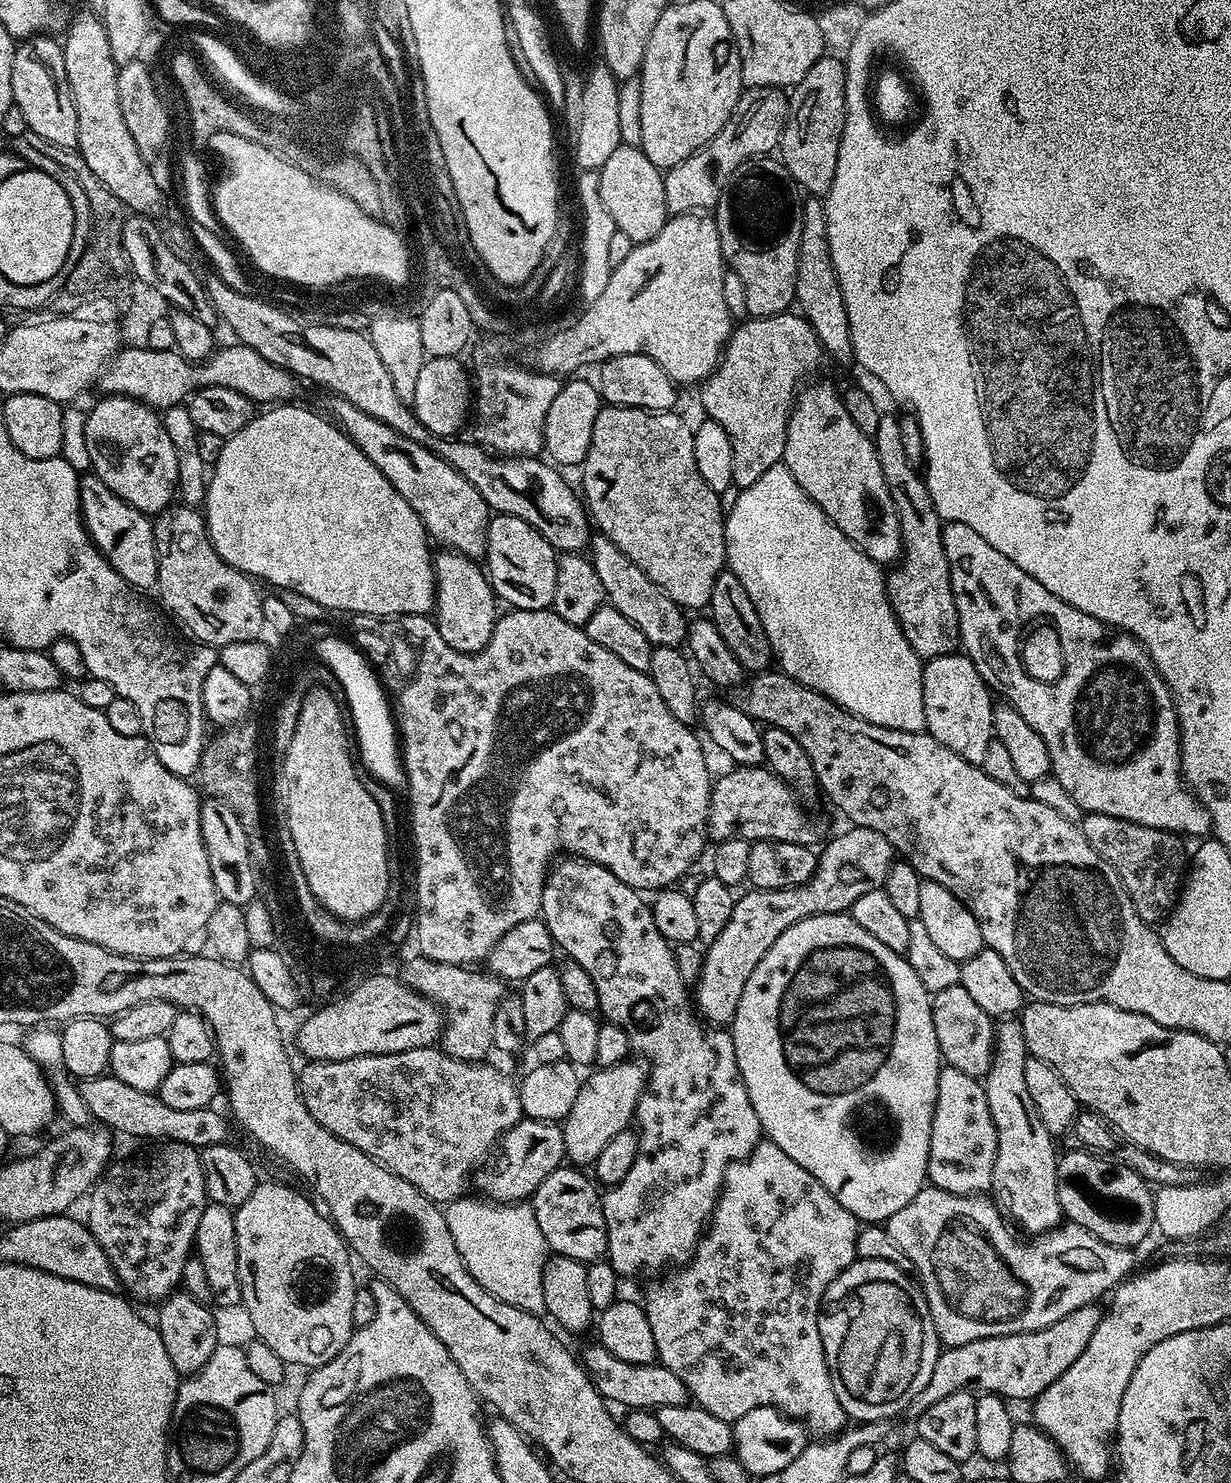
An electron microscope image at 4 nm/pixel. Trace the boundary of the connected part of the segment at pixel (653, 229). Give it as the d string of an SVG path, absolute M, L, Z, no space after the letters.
M621 144L610 158L598 169L600 177L600 197L602 206L610 218L614 218L617 232L626 234L633 245L646 242L662 230L662 226L669 218L666 206L666 192L664 190L664 172L646 158L644 151L635 144Z

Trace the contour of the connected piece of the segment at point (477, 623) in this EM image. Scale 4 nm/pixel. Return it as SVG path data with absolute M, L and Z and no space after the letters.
M444 550L435 557L434 619L438 634L442 634L446 646L459 652L480 652L490 642L498 619L498 597L488 583L485 569L479 563L461 556L459 552Z

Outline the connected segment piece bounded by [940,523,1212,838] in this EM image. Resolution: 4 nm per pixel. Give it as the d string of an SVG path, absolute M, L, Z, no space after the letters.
M945 523L940 530L942 538L942 550L946 552L946 562L950 566L950 586L954 594L954 606L958 610L958 626L960 627L959 643L962 645L963 655L969 656L982 678L987 682L989 689L1001 701L1009 704L1046 742L1046 750L1050 754L1052 763L1051 775L1063 786L1064 790L1076 804L1077 809L1085 813L1110 814L1114 818L1122 818L1126 822L1138 822L1142 826L1161 828L1167 832L1183 834L1185 837L1196 836L1204 838L1212 832L1212 819L1210 814L1200 805L1200 801L1192 795L1183 776L1180 775L1180 723L1176 717L1176 707L1172 702L1172 692L1168 689L1168 681L1160 675L1156 669L1156 663L1150 658L1150 654L1128 632L1121 632L1108 627L1098 618L1090 614L1082 614L1074 606L1062 602L1042 582L1030 578L1026 570L1018 570L1006 554L998 554L994 546L986 542L986 538L974 534L970 526Z

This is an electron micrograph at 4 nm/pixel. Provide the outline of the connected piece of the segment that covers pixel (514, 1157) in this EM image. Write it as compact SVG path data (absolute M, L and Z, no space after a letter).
M521 1119L519 1124L504 1133L495 1156L475 1173L474 1188L476 1184L481 1192L477 1193L497 1204L527 1201L538 1190L538 1186L542 1186L542 1178L554 1174L554 1170L565 1163L563 1127L551 1120Z

